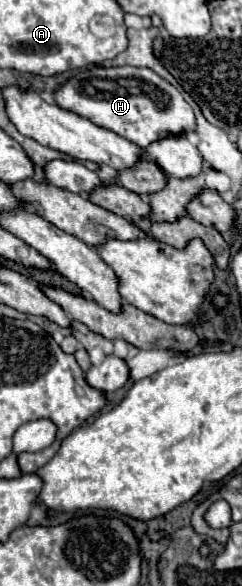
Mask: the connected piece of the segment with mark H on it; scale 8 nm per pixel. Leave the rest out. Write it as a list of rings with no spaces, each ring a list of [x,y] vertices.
[[[92,67],[78,71],[56,91],[56,103],[126,137],[142,149],[164,137],[176,137],[196,129],[194,109],[184,101],[180,91],[152,69],[142,67]]]

